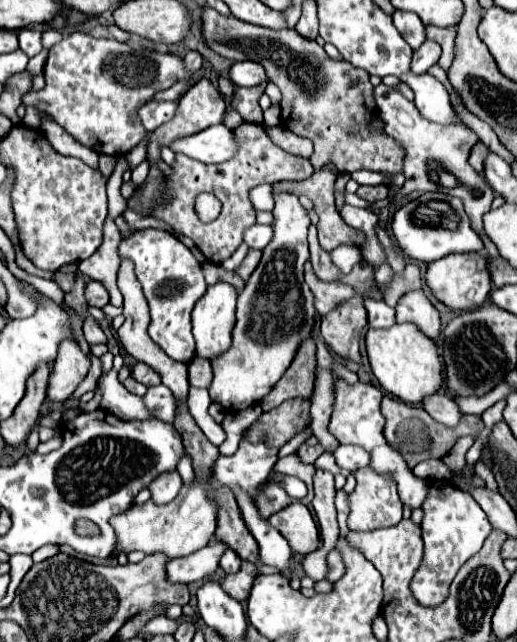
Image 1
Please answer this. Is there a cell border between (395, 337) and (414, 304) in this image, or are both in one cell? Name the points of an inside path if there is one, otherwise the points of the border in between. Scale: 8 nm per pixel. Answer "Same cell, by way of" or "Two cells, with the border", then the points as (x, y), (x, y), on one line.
Two cells, with the border (396, 324), (412, 323), (416, 325), (416, 328), (419, 328), (419, 331), (424, 333), (429, 339), (432, 339), (436, 346)

